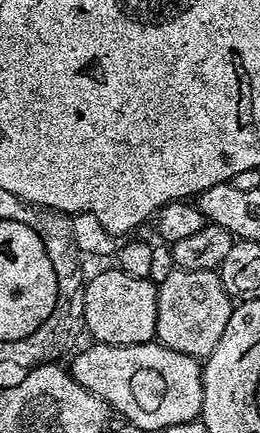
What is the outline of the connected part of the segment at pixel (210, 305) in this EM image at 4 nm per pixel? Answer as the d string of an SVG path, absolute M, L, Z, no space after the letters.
M174 268L164 282L157 285L157 327L159 344L190 357L205 359L217 347L231 318L233 298L225 291L215 269L183 270Z

